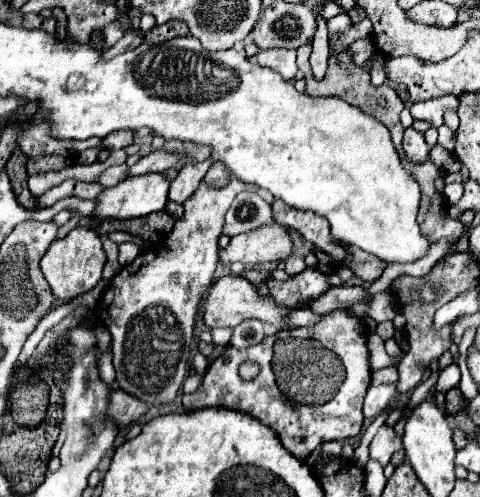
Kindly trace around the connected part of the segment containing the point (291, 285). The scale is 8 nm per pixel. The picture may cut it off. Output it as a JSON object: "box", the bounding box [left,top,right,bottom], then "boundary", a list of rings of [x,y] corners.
{"box":[268,269,328,309],"boundary":[[[306,269],[290,281],[268,279],[268,287],[276,303],[296,309],[300,303],[304,303],[304,299],[314,299],[324,289],[328,289],[328,283],[326,275],[320,273],[318,269]]]}

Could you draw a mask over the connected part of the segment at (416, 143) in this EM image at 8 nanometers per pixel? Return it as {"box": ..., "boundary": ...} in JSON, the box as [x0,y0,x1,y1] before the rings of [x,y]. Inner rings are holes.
{"box":[404,129,428,163],"boundary":[[[406,129],[404,133],[404,153],[412,163],[424,163],[428,159],[428,145],[424,141],[424,135],[418,133],[416,129]]]}

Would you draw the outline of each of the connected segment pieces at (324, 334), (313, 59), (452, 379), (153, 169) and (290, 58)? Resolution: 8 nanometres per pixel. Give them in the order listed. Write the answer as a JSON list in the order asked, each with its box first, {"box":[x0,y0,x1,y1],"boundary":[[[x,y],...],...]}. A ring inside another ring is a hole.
[{"box":[182,309,370,461],"boundary":[[[342,309],[342,311],[328,313],[324,321],[314,327],[286,329],[276,333],[274,337],[266,337],[260,345],[242,351],[228,345],[224,353],[208,365],[208,371],[198,391],[182,397],[182,405],[188,411],[196,411],[204,407],[224,407],[236,411],[240,409],[242,413],[248,413],[260,419],[264,425],[272,427],[278,433],[282,445],[296,459],[304,461],[318,445],[326,441],[344,441],[360,433],[364,423],[362,401],[366,397],[368,385],[370,385],[370,365],[368,365],[368,349],[366,349],[366,327],[358,317]],[[248,359],[256,361],[262,369],[254,381],[244,381],[238,377],[238,365]]]},{"box":[310,15,330,79],"boundary":[[[316,15],[316,35],[314,35],[314,43],[312,43],[312,55],[310,55],[310,65],[312,65],[312,73],[314,79],[322,79],[326,69],[328,69],[328,57],[330,57],[330,49],[328,49],[328,29],[326,29],[326,19],[322,19],[320,15]]]},{"box":[436,363,460,393],"boundary":[[[452,363],[452,365],[448,365],[448,367],[440,373],[438,383],[436,383],[436,391],[446,393],[448,389],[456,387],[458,383],[460,383],[460,369],[458,369],[458,365],[456,365],[456,363]]]},{"box":[128,149,180,177],"boundary":[[[158,149],[158,151],[154,151],[154,153],[142,157],[136,165],[132,165],[132,167],[128,169],[128,177],[146,175],[146,173],[160,173],[160,171],[172,167],[172,163],[178,163],[178,161],[180,161],[180,157],[172,159],[172,157],[168,157],[162,149]]]},{"box":[256,49,298,81],"boundary":[[[268,49],[268,51],[260,51],[256,55],[258,65],[262,67],[270,67],[276,73],[280,73],[284,79],[292,81],[298,73],[296,67],[296,51],[288,51],[288,49]]]}]

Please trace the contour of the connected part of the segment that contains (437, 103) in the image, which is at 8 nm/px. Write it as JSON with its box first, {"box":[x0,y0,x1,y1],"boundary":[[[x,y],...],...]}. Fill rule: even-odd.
{"box":[410,95,458,127],"boundary":[[[446,95],[436,97],[436,99],[428,99],[424,103],[414,103],[410,107],[412,117],[420,119],[420,121],[428,121],[432,123],[432,127],[440,127],[442,125],[442,115],[446,109],[453,109],[458,112],[458,98],[454,95]]]}

